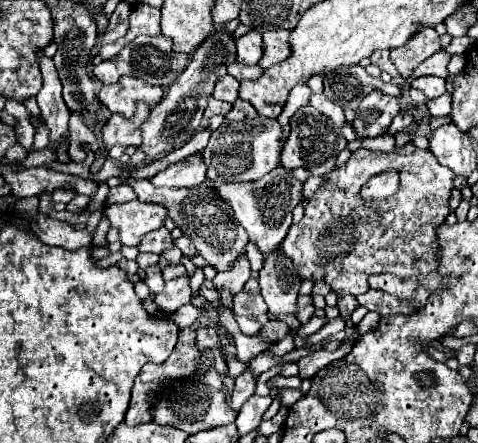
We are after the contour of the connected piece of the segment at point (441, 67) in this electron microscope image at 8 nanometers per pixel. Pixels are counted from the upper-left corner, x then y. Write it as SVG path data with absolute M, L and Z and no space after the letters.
M445 49L437 51L437 53L431 55L429 59L425 59L425 63L421 63L421 65L417 67L417 71L413 71L413 75L409 77L409 81L411 81L413 77L421 77L421 75L437 75L437 77L443 77L443 79L445 79L445 77L449 75L449 71L447 71L449 59L451 59L451 55L449 55Z

